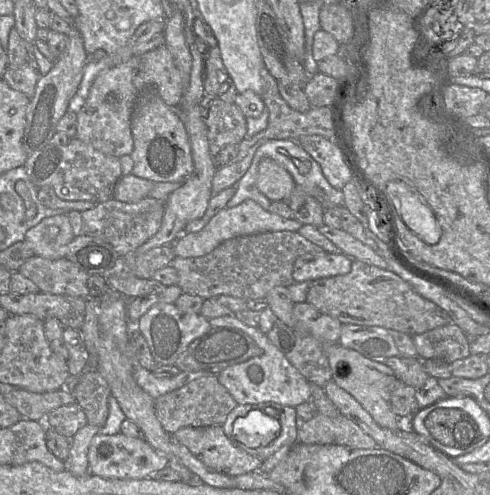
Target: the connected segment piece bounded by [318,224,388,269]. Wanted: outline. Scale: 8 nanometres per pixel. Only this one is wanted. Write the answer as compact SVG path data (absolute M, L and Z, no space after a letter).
M326 224L318 229L335 244L343 254L352 260L360 260L381 269L388 269L387 262L381 256L343 229L332 228Z

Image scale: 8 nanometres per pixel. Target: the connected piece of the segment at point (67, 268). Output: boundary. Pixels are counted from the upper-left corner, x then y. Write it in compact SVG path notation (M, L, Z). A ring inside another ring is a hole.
M33 256L18 271L35 283L43 293L89 298L89 275L65 258L50 260Z

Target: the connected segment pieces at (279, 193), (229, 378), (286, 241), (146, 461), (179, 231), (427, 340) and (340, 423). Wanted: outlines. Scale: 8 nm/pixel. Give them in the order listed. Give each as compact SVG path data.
M264 158L258 165L256 180L258 190L271 202L286 202L296 184L291 174L271 158Z
M234 314L211 319L209 323L211 327L233 327L241 330L251 337L262 350L261 355L229 366L217 375L219 382L228 390L238 404L263 405L264 408L268 408L273 407L270 403L274 403L280 406L296 408L298 405L311 400L310 383L289 362L285 353L274 346L265 334L245 325Z
M265 232L229 239L200 257L175 257L171 265L178 273L177 285L183 293L199 296L203 300L221 295L262 300L274 287L289 287L294 283L293 265L299 256L322 251L325 250L298 232Z
M96 434L90 442L88 453L89 473L103 478L144 479L154 477L155 472L169 465L168 458L155 451L143 438L124 435Z
M199 104L182 111L182 121L191 145L194 171L181 183L179 188L169 195L165 201L165 212L159 230L151 239L135 250L130 255L132 257L144 254L153 248L174 244L184 233L186 225L192 220L202 218L208 208L208 203L212 197L212 179L217 168L214 156L210 153L207 128L201 118Z
M454 323L413 336L421 360L439 360L448 364L471 355L469 339Z
M317 413L298 428L298 442L307 445L343 445L357 449L377 447L369 435L342 414L330 418Z

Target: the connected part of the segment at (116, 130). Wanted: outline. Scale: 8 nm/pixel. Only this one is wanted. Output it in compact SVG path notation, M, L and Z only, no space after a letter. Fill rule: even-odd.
M165 44L143 54L133 55L128 61L104 70L97 76L88 97L76 105L76 137L109 156L121 158L131 155L132 114L140 94L148 88L153 88L167 105L179 107L183 95L183 78Z

